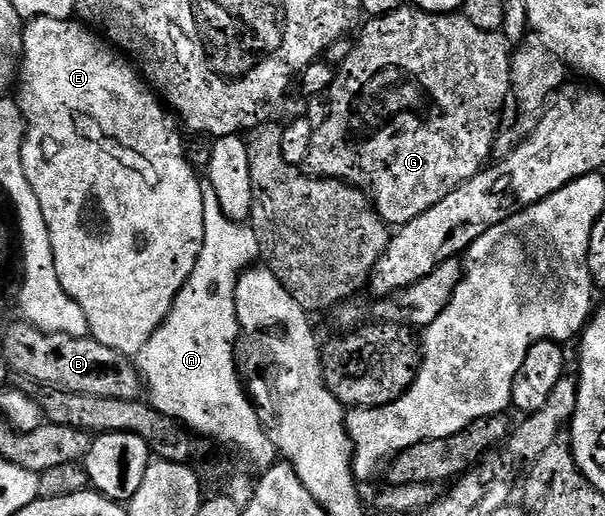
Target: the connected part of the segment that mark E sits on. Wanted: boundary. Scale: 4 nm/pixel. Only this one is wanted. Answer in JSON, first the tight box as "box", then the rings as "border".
{"box":[17,17,205,357],"border":[[[53,17],[30,20],[23,29],[23,58],[17,83],[20,86],[17,102],[25,124],[23,168],[33,193],[37,193],[37,201],[41,201],[45,225],[49,225],[49,241],[53,245],[53,261],[57,265],[57,277],[61,277],[61,289],[65,289],[65,293],[69,293],[69,297],[81,305],[90,338],[96,339],[101,345],[109,345],[109,349],[117,349],[117,353],[135,357],[171,312],[177,293],[181,293],[197,265],[205,241],[205,205],[201,179],[187,160],[184,132],[175,128],[176,120],[157,98],[156,92],[144,82],[138,70],[92,28],[79,21]]]}

